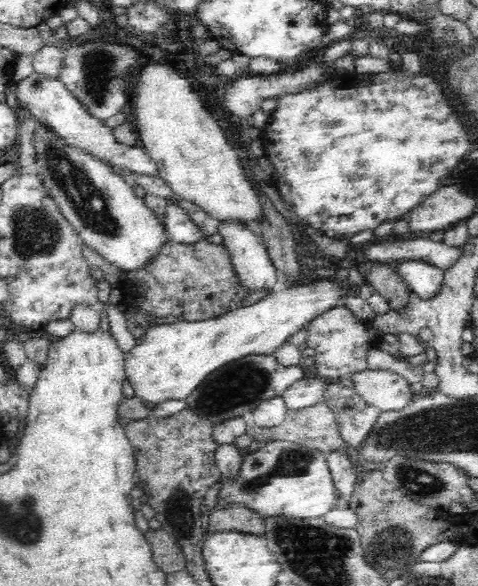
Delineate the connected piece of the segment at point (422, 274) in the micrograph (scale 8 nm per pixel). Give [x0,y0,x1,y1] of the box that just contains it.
[395,259,445,299]

